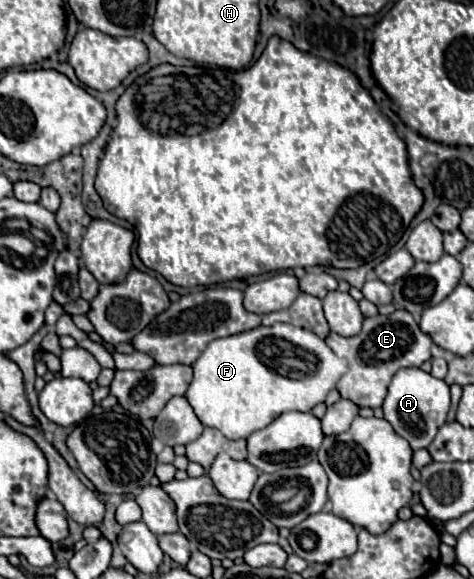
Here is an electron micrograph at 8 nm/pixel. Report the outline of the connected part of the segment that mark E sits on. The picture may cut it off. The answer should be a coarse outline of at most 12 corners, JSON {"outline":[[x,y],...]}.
{"outline":[[404,310],[364,318],[326,344],[348,362],[336,384],[358,406],[382,406],[400,368],[430,360],[432,340]]}

